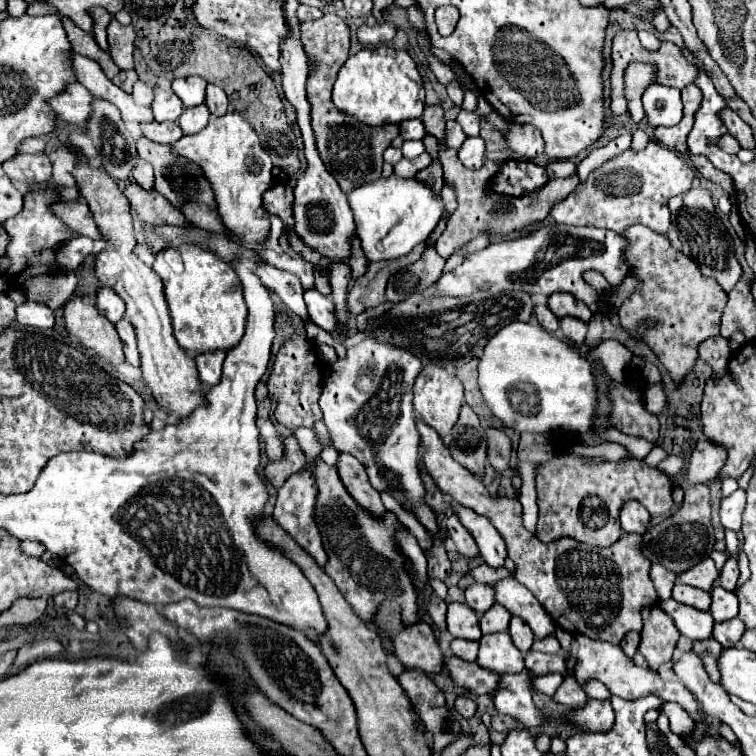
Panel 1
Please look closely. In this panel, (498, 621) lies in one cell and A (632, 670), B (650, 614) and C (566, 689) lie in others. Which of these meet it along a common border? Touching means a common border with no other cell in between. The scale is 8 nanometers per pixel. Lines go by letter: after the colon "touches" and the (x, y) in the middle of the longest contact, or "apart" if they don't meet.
A: apart
B: apart
C: apart

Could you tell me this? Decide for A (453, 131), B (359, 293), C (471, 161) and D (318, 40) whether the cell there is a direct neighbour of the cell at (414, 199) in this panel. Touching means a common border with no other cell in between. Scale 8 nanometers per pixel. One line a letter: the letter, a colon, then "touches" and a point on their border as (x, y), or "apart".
A: apart
B: touches (398, 257)
C: apart
D: touches (363, 184)

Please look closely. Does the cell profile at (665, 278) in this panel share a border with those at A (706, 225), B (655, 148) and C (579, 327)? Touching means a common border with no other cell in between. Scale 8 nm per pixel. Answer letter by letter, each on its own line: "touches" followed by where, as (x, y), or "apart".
A: touches (702, 273)
B: touches (646, 226)
C: apart

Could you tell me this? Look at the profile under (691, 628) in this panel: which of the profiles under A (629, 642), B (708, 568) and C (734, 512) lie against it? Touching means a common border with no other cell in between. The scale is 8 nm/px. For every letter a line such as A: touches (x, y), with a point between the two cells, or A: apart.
A: apart
B: apart
C: apart

